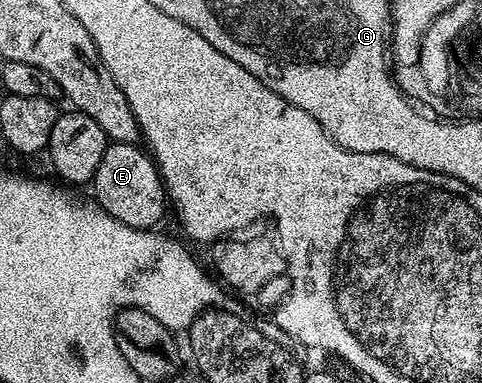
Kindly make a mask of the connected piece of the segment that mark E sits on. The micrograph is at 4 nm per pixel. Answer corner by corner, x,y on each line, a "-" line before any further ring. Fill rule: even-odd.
118,141
106,144
103,159
99,159
99,171
95,171
91,182
92,189
92,196
97,204
107,210
112,217
119,219
119,223
127,223
127,227
156,230
160,226
157,224
165,217
165,209
167,213
165,184
161,181
161,172
157,170
157,164
153,162
152,156
140,144
128,145

